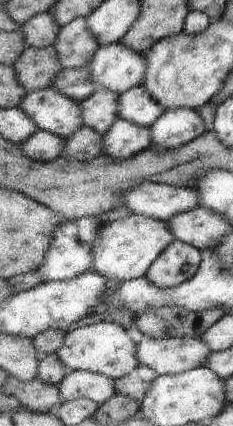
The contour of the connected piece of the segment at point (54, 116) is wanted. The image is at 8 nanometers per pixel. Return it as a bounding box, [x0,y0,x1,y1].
[21,87,85,137]

